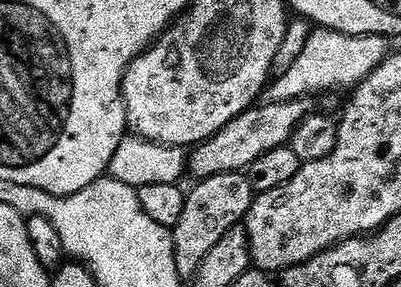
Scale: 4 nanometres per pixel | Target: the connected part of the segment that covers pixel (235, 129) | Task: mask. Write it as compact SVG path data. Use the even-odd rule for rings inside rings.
M287 100L285 102L261 102L239 113L234 120L227 122L223 130L219 130L212 138L196 145L187 156L187 172L194 181L206 180L215 174L228 172L244 172L255 162L255 158L263 158L267 150L275 150L288 145L293 131L310 115L310 101Z

